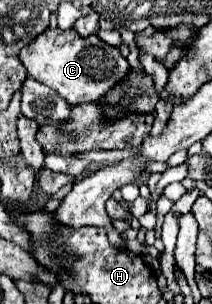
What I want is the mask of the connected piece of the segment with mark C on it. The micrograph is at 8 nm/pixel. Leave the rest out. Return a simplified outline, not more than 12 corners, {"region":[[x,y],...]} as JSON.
{"region":[[47,28],[23,52],[27,76],[71,106],[123,80],[119,48]]}

